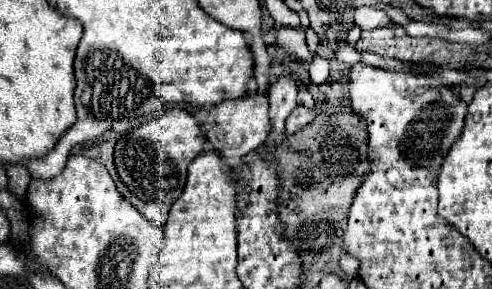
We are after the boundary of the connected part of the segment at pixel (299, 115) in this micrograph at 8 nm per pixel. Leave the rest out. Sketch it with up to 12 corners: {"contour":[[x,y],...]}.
{"contour":[[297,105],[287,117],[287,133],[309,125],[315,109]]}

